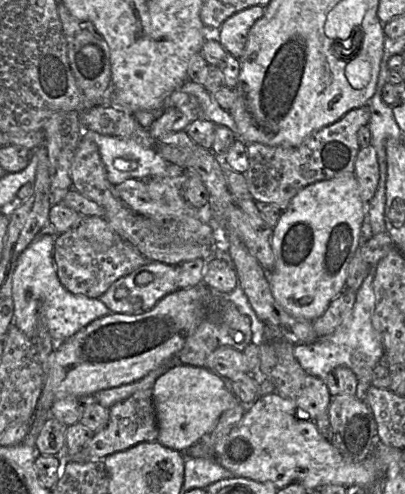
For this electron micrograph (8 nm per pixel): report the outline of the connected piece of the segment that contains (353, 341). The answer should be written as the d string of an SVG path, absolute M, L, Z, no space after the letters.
M372 265L363 279L348 317L335 331L327 336L316 339L310 344L293 345L293 355L303 370L312 376L318 377L325 382L328 373L338 366L348 367L356 376L356 397L366 401L366 393L371 385L373 368L382 360L383 345L379 333L374 329L371 322L371 314L374 307L374 293L372 289L373 277L376 265Z

